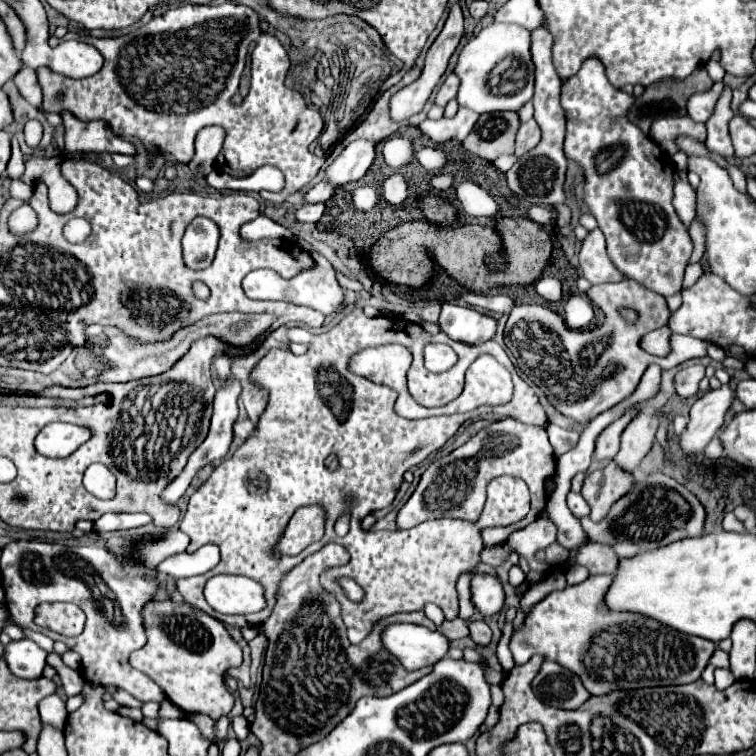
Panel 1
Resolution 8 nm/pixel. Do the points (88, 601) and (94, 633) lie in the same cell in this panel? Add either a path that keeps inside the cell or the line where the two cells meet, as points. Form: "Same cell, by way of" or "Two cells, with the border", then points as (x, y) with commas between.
Same cell, by way of (92, 617)

